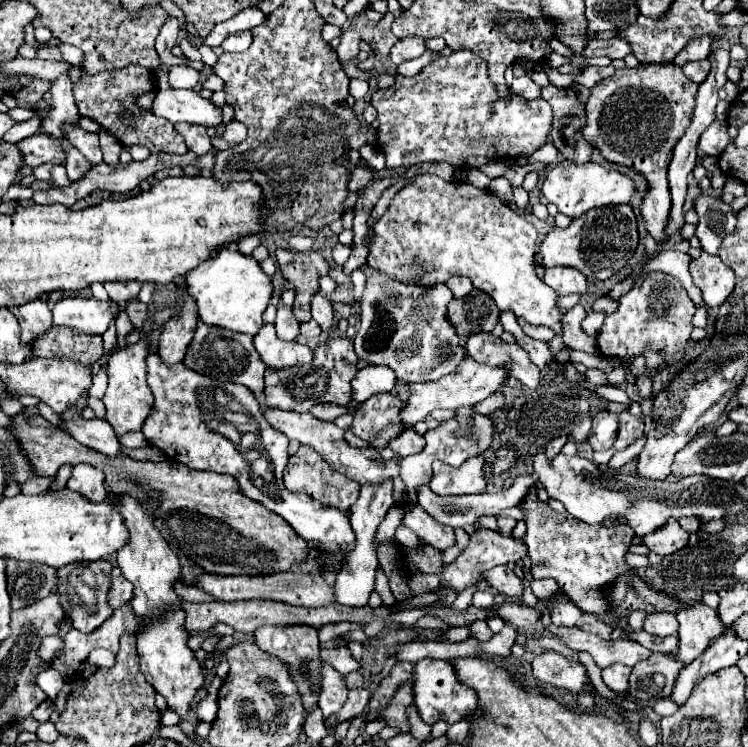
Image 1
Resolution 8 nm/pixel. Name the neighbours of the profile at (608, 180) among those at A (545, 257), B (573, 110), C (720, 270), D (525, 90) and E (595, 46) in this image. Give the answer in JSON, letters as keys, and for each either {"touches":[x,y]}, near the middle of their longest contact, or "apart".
{"A":{"touches":[601,206]},"B":{"touches":[574,162]},"C":"apart","D":"apart","E":"apart"}

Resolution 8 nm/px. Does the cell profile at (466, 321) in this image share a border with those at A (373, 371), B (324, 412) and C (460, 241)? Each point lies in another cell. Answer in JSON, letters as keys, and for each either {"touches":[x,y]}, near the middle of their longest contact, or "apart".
{"A":"apart","B":"apart","C":{"touches":[489,296]}}

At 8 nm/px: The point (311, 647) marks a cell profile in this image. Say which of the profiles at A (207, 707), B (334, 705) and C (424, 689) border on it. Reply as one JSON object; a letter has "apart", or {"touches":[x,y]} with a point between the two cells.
{"A":"apart","B":{"touches":[320,674]},"C":"apart"}

